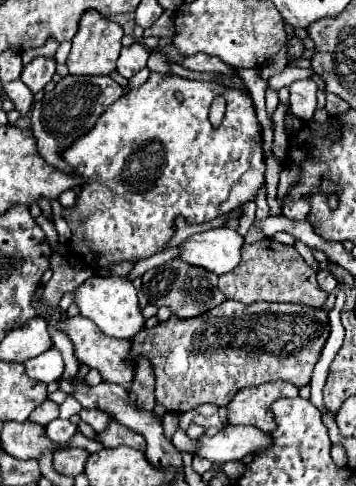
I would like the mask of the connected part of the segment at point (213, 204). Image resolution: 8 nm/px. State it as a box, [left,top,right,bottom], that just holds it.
[60,73,264,269]

